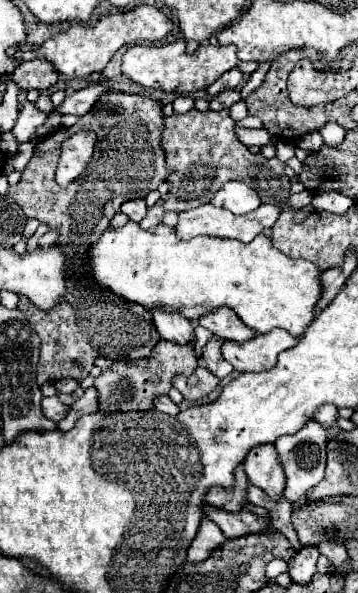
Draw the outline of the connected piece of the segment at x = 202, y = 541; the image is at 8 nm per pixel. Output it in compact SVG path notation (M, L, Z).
M204 518L202 524L198 526L198 536L194 538L194 542L190 544L186 552L186 560L190 562L206 560L224 540L226 536L222 534L222 530L210 518Z

